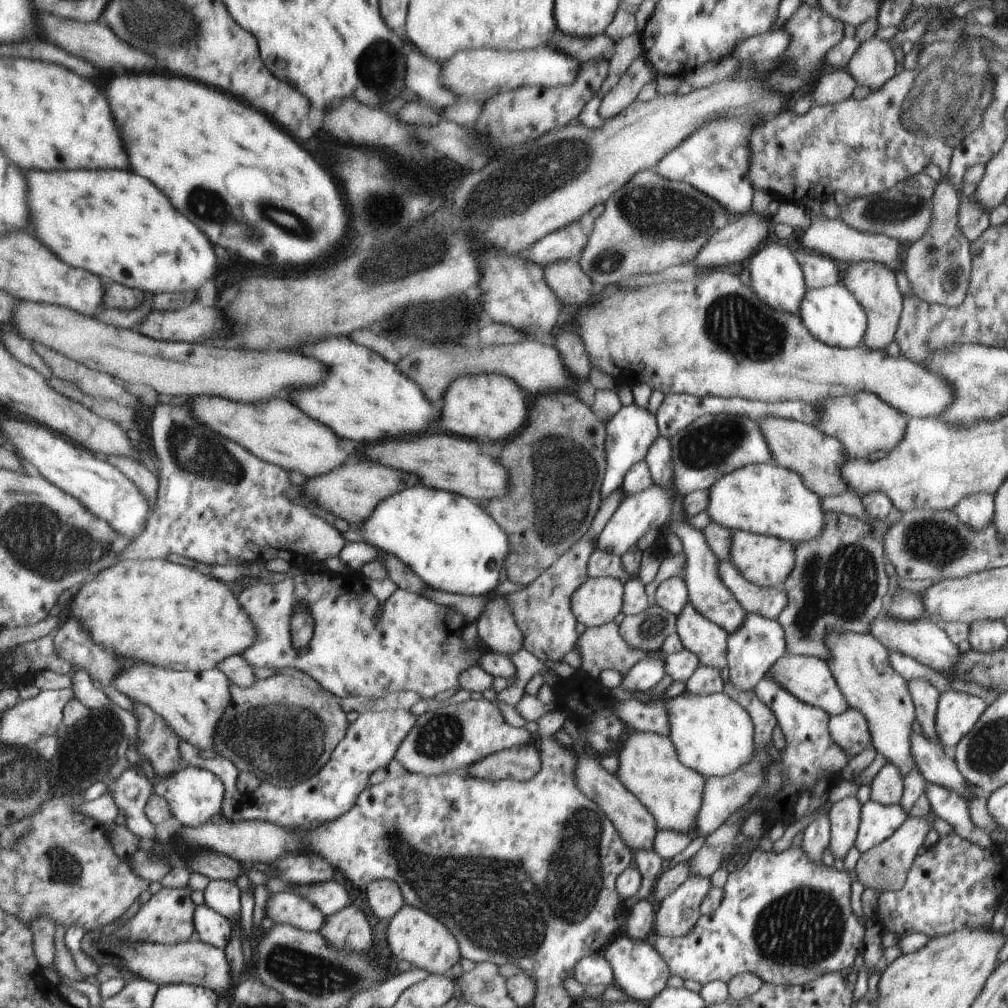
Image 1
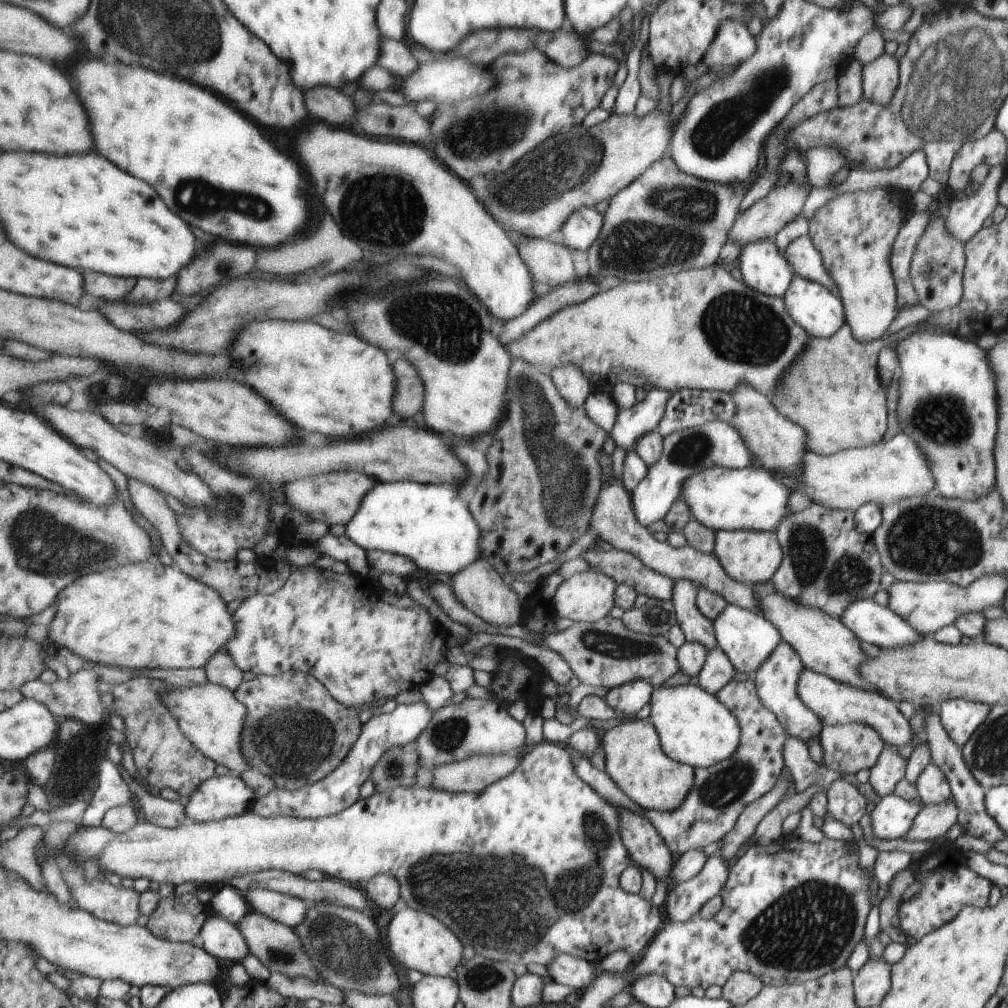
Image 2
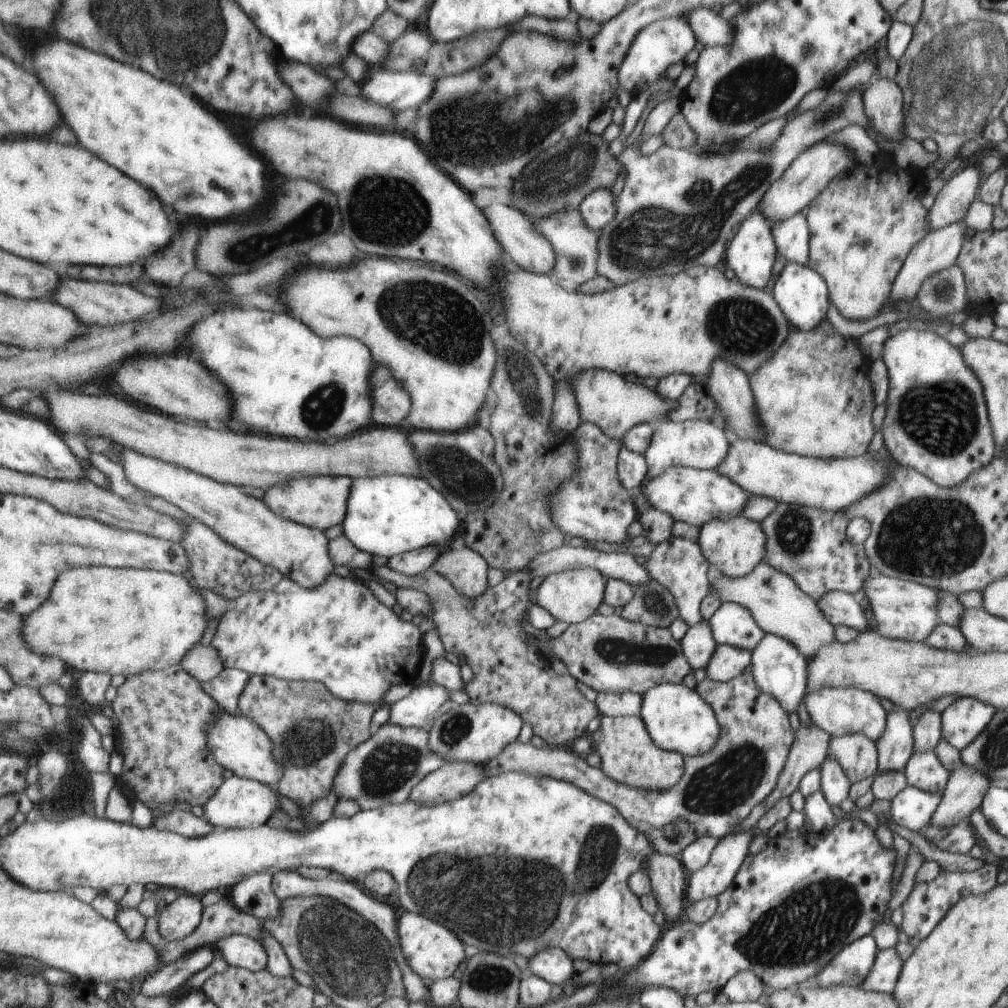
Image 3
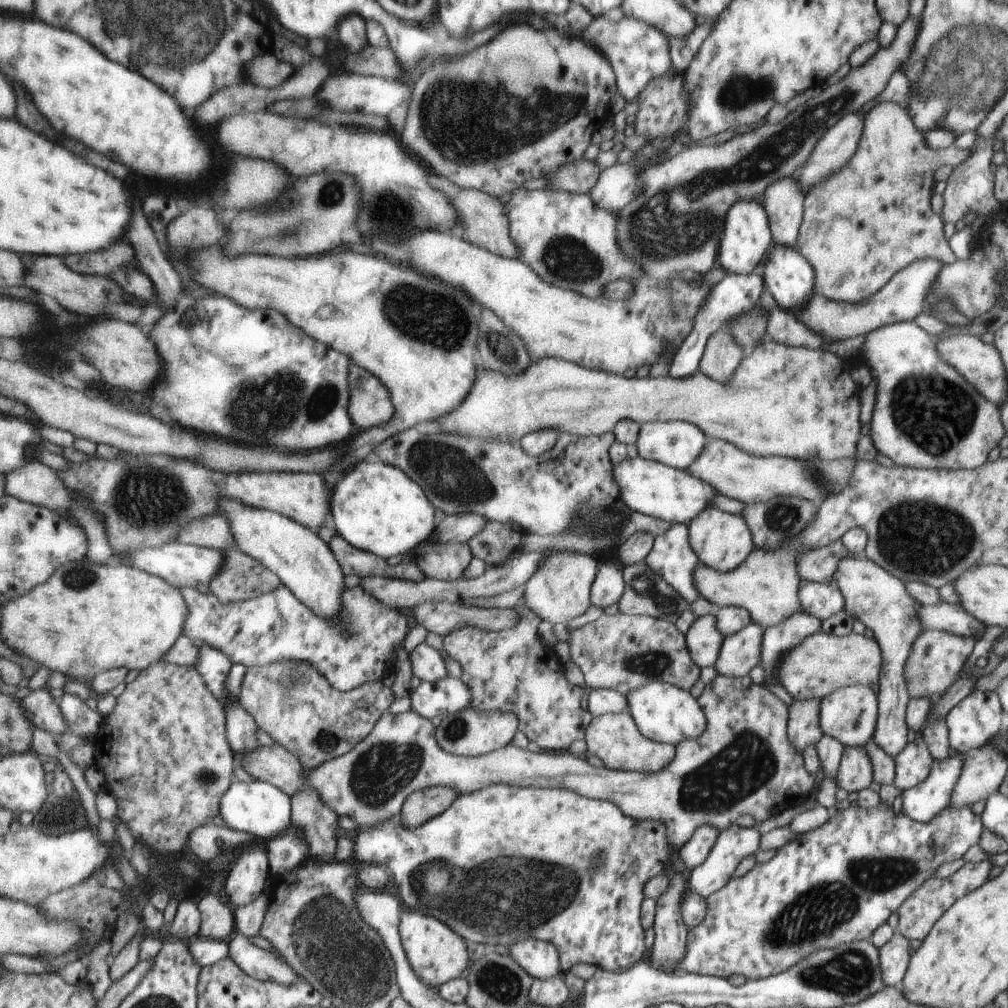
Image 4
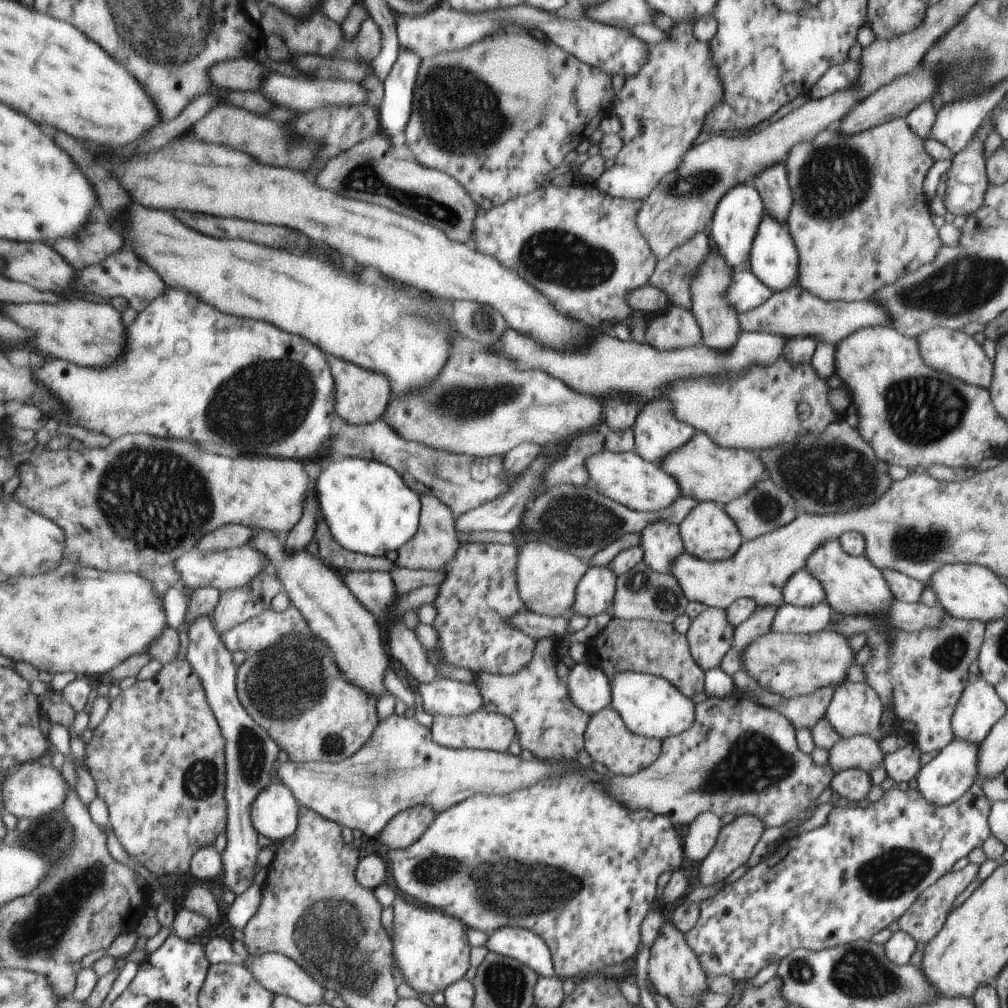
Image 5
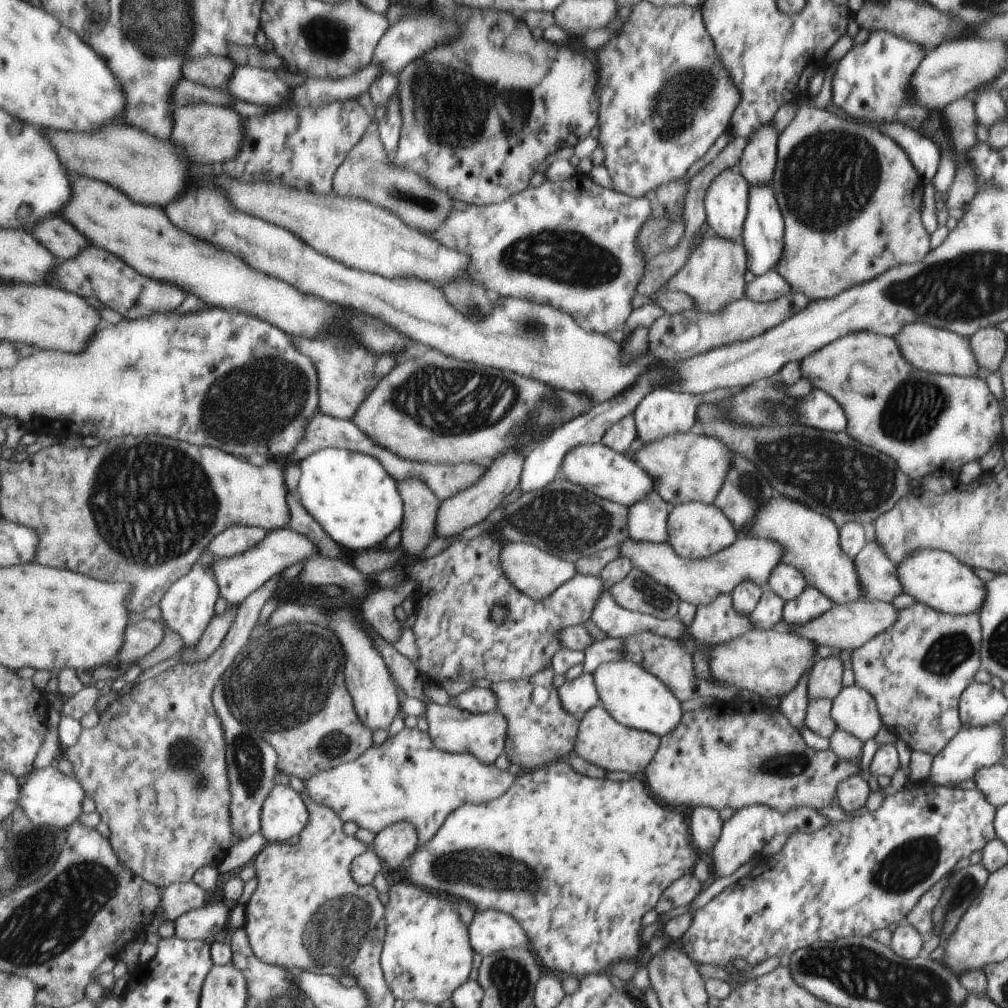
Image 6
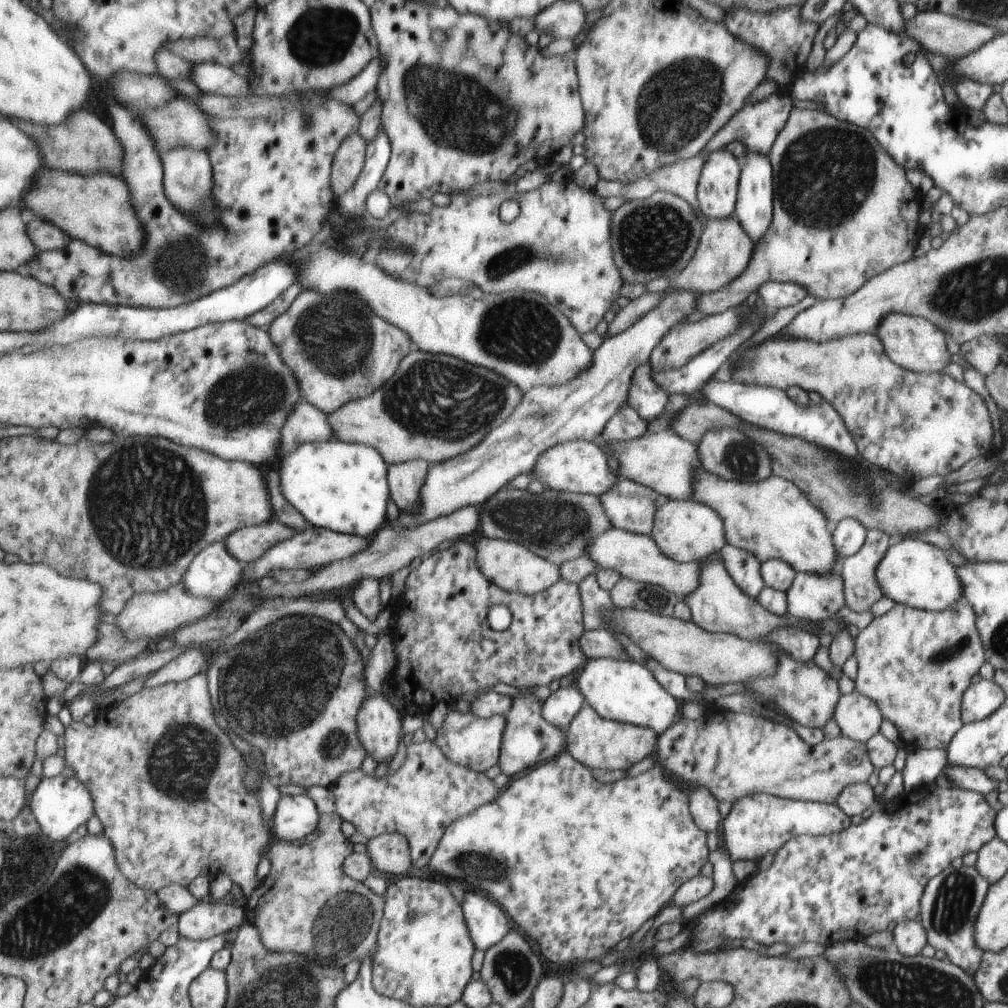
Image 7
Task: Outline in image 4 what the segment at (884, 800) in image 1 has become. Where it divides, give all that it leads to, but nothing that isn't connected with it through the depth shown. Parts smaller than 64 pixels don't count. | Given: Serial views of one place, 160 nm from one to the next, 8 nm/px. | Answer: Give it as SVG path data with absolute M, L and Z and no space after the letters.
M864 555L843 558L833 574L833 580L844 597L844 610L874 632L874 639L884 655L878 682L880 715L877 718L873 741L895 760L895 756L908 744L909 730L905 716L910 698L904 668L913 642L924 631L917 619L920 604L906 592L905 584L898 576L888 573Z

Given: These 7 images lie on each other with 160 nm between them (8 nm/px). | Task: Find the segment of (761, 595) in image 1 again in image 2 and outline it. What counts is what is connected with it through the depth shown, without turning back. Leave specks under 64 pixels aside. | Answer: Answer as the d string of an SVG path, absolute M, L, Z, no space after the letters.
M600 451L597 458L601 459L601 493L597 494L597 501L593 506L592 521L589 522L590 534L606 541L612 549L628 551L637 555L647 567L675 580L690 579L692 582L704 587L710 592L719 594L727 603L741 606L742 608L761 614L761 605L757 602L757 595L753 592L752 585L735 580L721 565L720 559L714 554L704 554L697 551L689 544L675 549L667 542L659 542L652 537L652 533L636 518L631 505L631 493L613 474L613 459L605 451Z

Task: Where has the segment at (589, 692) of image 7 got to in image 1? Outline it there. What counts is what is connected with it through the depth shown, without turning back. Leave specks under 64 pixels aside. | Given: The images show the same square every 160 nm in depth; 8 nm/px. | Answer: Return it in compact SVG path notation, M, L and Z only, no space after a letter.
M683 692L663 704L668 717L669 739L680 761L692 770L698 771L706 778L709 776L723 777L733 770L739 769L754 754L754 729L750 715L726 693L709 695L693 695Z

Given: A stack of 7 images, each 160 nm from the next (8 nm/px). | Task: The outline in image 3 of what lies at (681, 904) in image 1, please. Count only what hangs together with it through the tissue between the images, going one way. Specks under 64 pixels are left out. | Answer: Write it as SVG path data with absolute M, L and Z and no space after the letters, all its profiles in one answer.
M736 831L721 838L714 847L709 861L696 872L688 875L685 904L705 898L717 897L735 880L754 835L749 831Z

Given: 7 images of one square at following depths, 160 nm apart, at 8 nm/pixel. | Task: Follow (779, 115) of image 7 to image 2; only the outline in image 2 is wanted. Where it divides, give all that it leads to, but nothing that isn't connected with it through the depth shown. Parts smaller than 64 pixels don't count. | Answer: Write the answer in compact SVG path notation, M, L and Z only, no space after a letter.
M803 235L792 240L785 248L785 253L790 259L791 265L799 272L799 275L811 281L818 281L832 294L841 296L838 287L823 267L821 254L816 250L809 235Z

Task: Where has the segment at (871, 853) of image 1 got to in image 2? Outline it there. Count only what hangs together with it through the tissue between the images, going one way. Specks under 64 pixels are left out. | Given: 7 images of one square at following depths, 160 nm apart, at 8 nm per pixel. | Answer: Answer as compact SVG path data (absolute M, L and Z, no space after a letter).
M954 800L925 806L916 816L913 827L904 837L908 840L934 840L944 836L958 824L959 808Z

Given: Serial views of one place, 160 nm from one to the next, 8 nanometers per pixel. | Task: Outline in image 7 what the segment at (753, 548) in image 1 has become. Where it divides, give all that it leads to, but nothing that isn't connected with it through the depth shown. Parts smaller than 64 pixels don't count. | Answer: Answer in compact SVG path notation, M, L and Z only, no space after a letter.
M694 498L669 499L665 505L658 508L649 536L668 558L681 563L702 561L708 556L718 554L728 542L721 515Z

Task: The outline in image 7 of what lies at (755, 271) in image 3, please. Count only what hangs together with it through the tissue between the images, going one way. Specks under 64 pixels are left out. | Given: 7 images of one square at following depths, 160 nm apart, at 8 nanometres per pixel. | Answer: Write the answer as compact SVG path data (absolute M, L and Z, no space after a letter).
M728 149L716 150L704 161L697 186L703 219L732 217L737 201L740 162Z

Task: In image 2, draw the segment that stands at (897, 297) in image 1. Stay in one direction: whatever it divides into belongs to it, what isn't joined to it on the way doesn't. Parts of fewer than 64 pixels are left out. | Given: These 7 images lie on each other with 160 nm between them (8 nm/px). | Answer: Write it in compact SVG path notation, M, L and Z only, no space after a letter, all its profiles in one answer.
M894 187L835 192L809 220L808 235L840 291L845 322L862 344L882 338L897 315L896 286L889 258L902 226L904 206L908 210L910 200L908 194L904 198Z

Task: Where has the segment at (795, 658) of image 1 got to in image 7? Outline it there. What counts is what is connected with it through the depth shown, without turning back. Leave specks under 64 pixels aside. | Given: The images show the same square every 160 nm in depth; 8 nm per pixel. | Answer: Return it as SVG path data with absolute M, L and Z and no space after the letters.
M854 690L841 696L832 720L837 722L842 735L866 743L880 730L883 714L878 707L873 699Z

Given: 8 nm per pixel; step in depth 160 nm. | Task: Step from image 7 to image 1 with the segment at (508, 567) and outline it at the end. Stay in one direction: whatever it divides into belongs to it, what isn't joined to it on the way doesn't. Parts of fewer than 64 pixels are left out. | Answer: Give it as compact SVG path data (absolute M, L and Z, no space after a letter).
M588 577L573 593L570 606L577 622L599 627L618 616L622 606L622 582L614 577Z

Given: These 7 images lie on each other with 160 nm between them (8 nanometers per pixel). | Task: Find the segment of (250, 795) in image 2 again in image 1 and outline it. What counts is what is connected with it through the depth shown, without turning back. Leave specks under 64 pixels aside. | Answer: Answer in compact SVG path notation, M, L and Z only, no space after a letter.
M189 765L169 779L157 780L155 790L170 801L175 817L187 827L205 825L214 816L224 814L227 786L214 771Z

